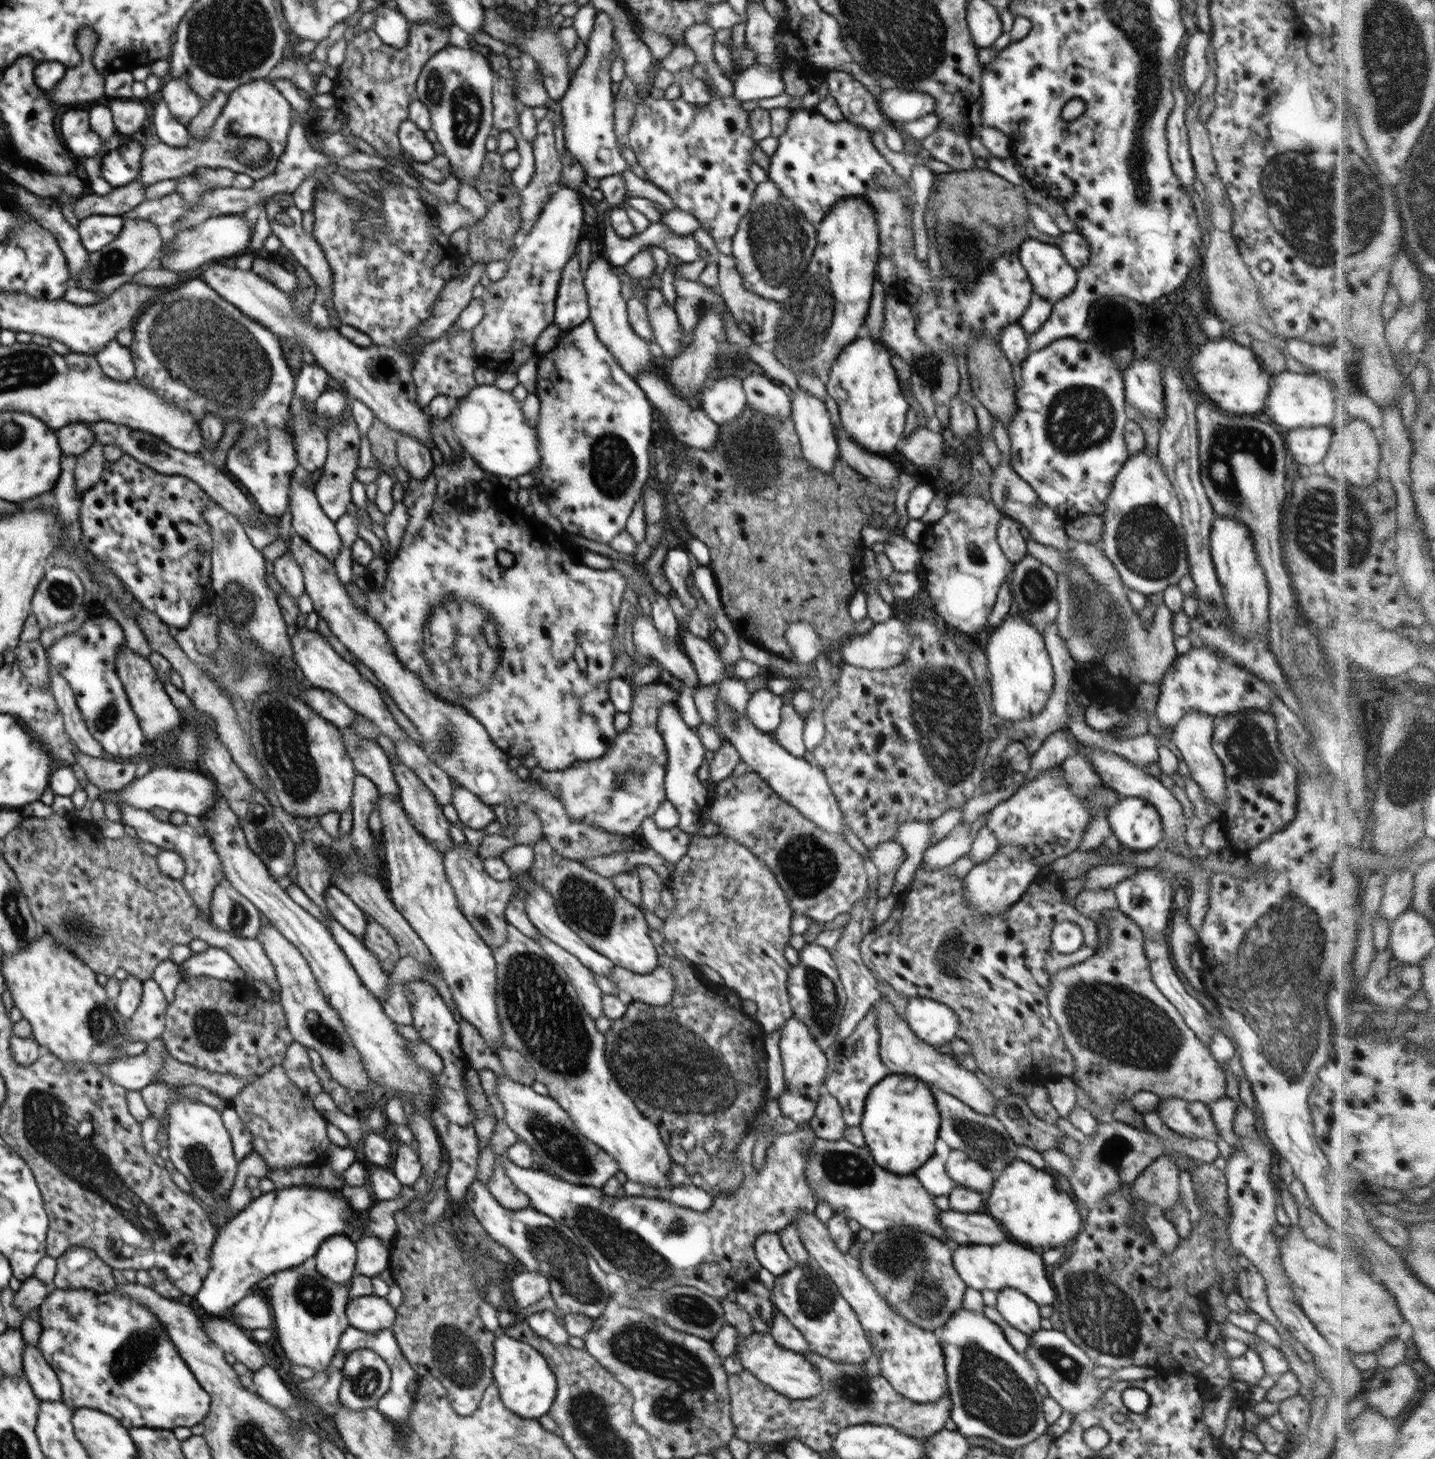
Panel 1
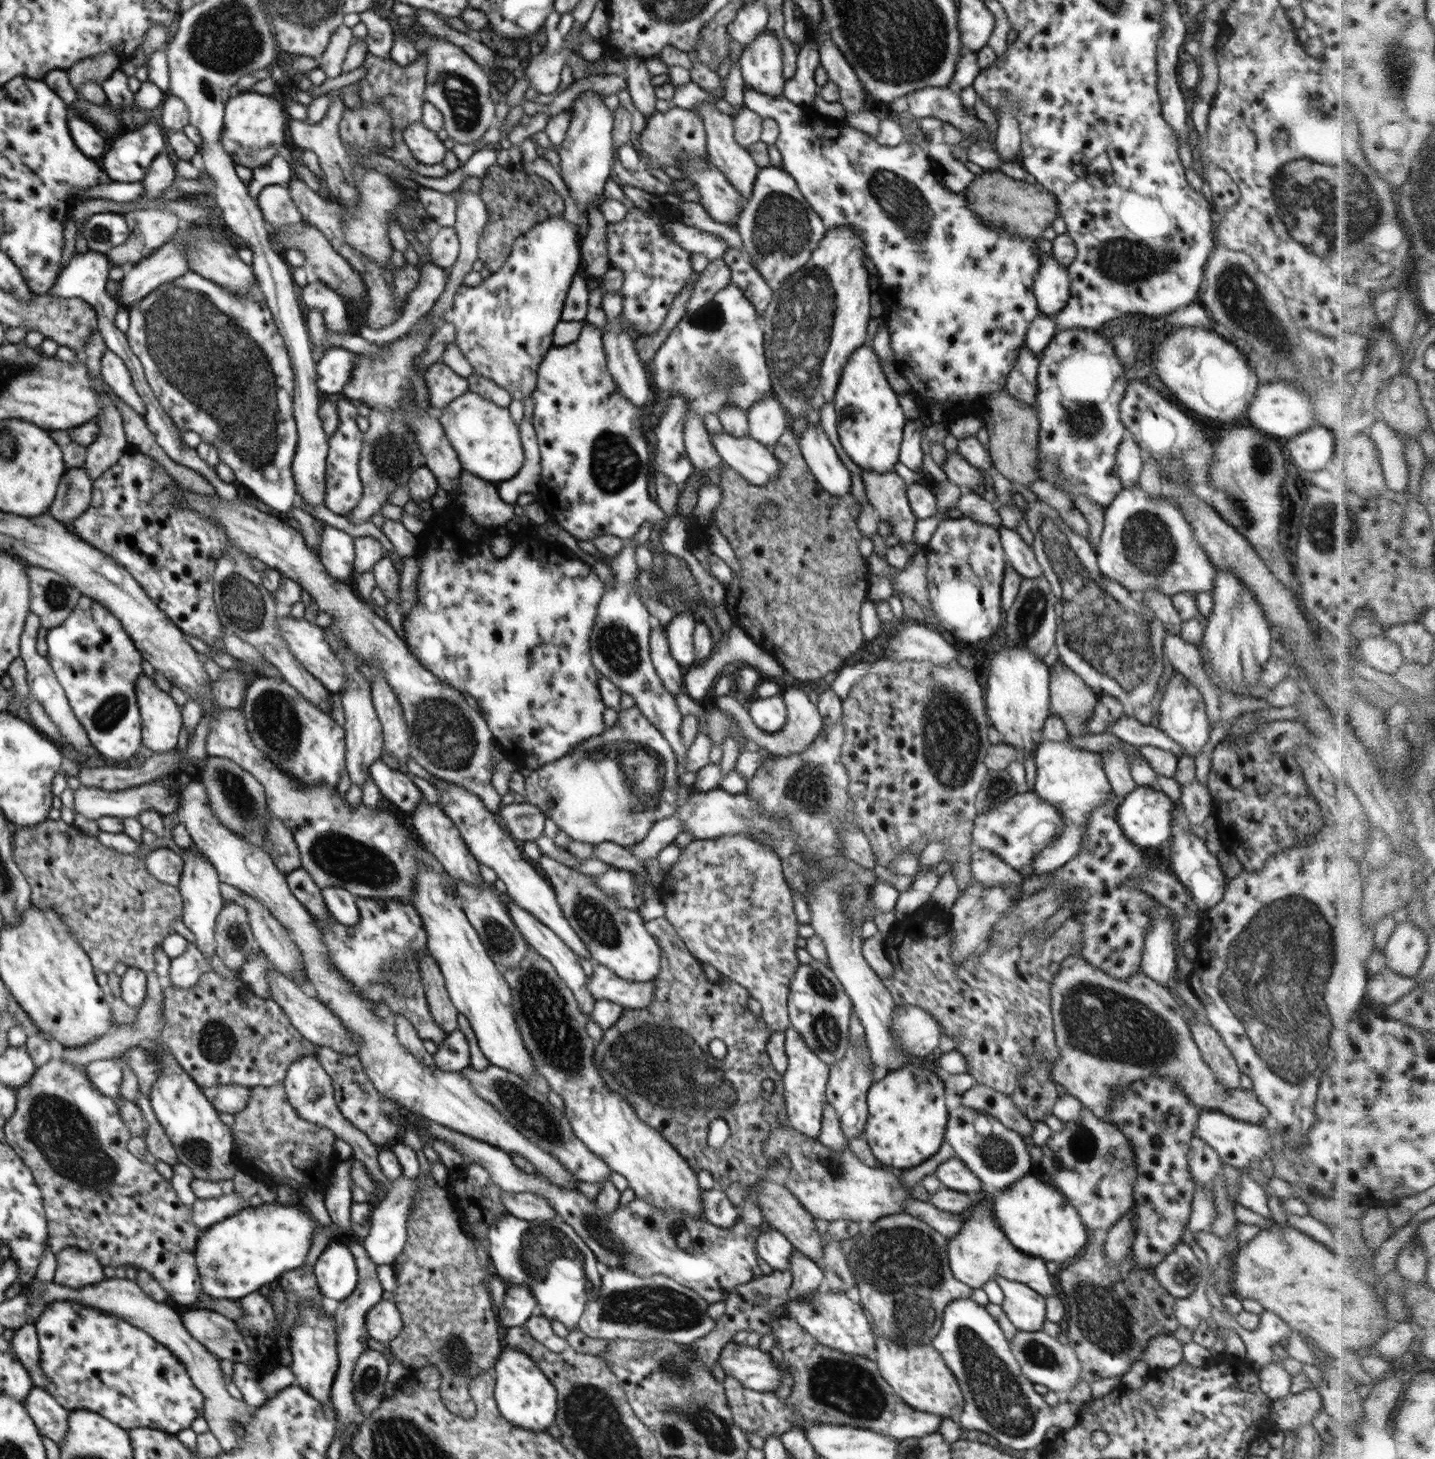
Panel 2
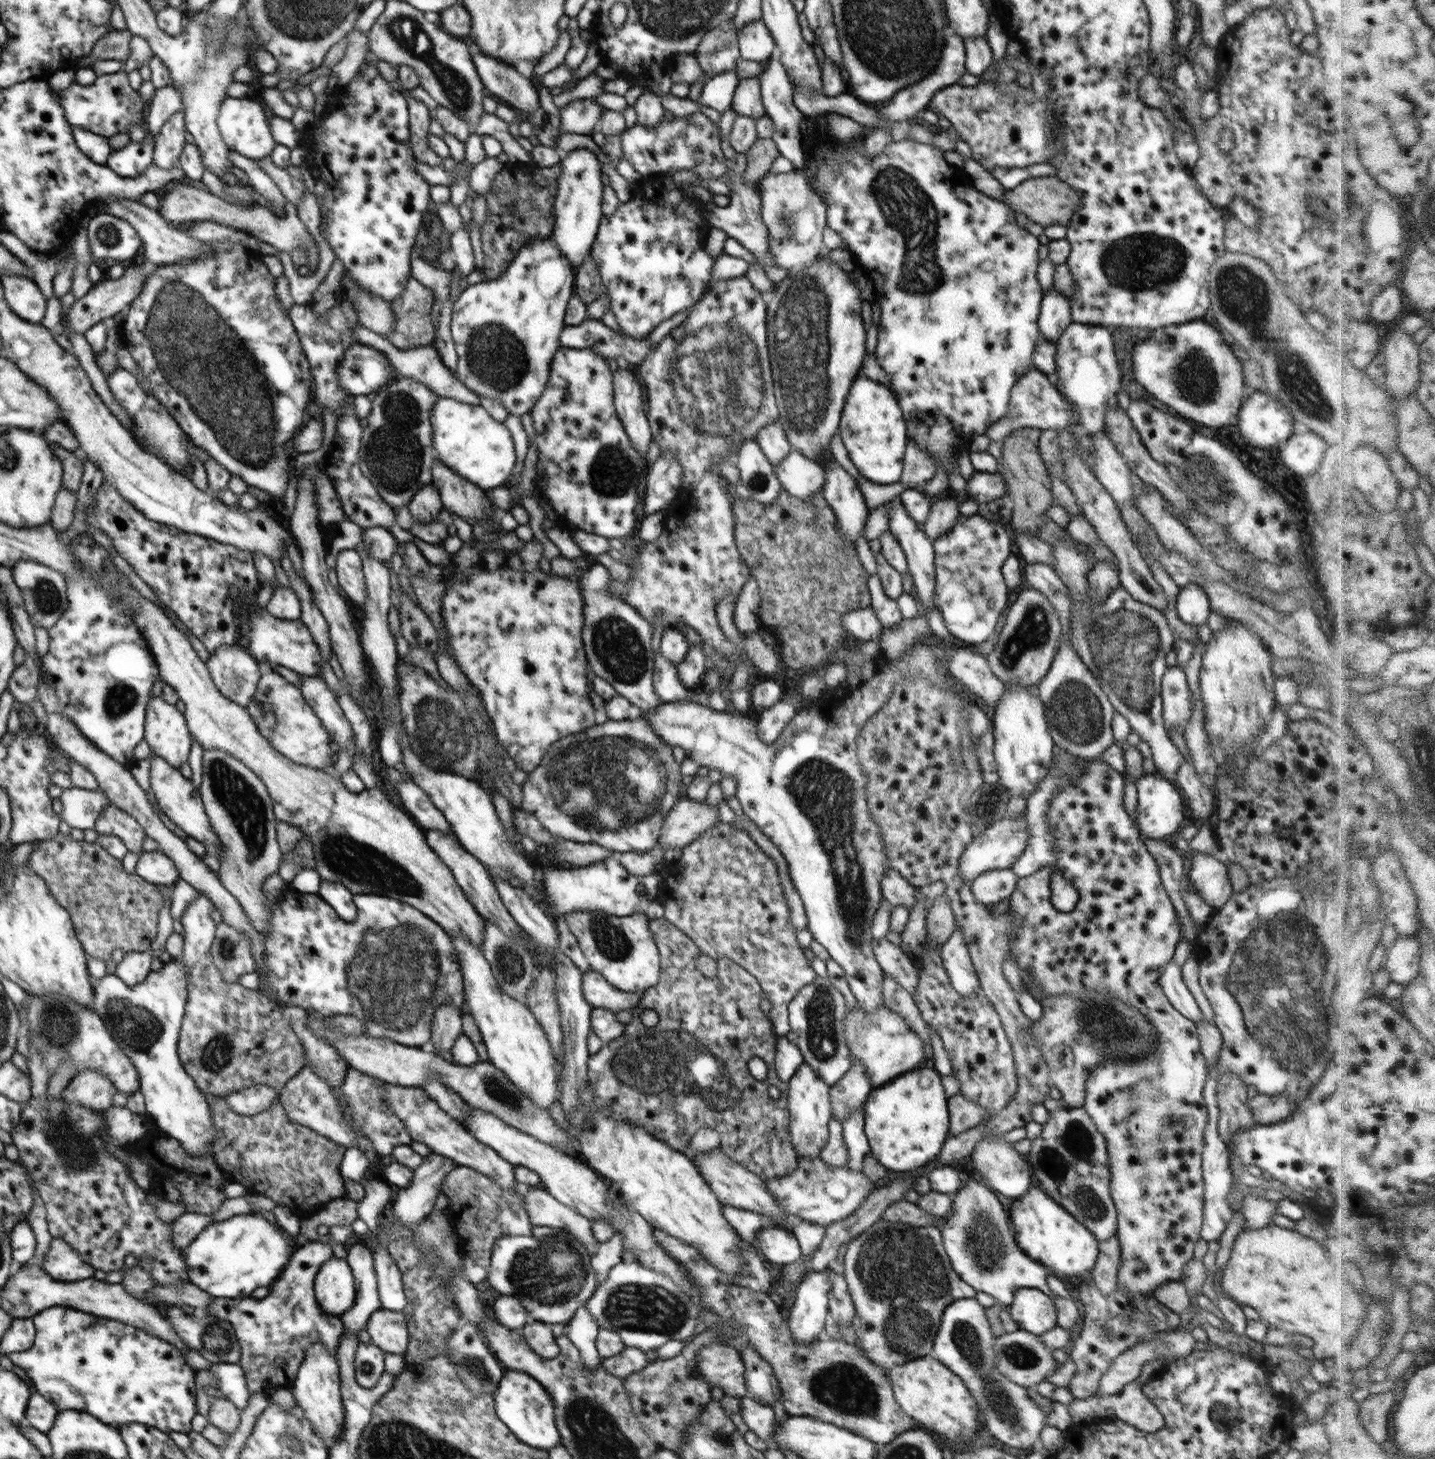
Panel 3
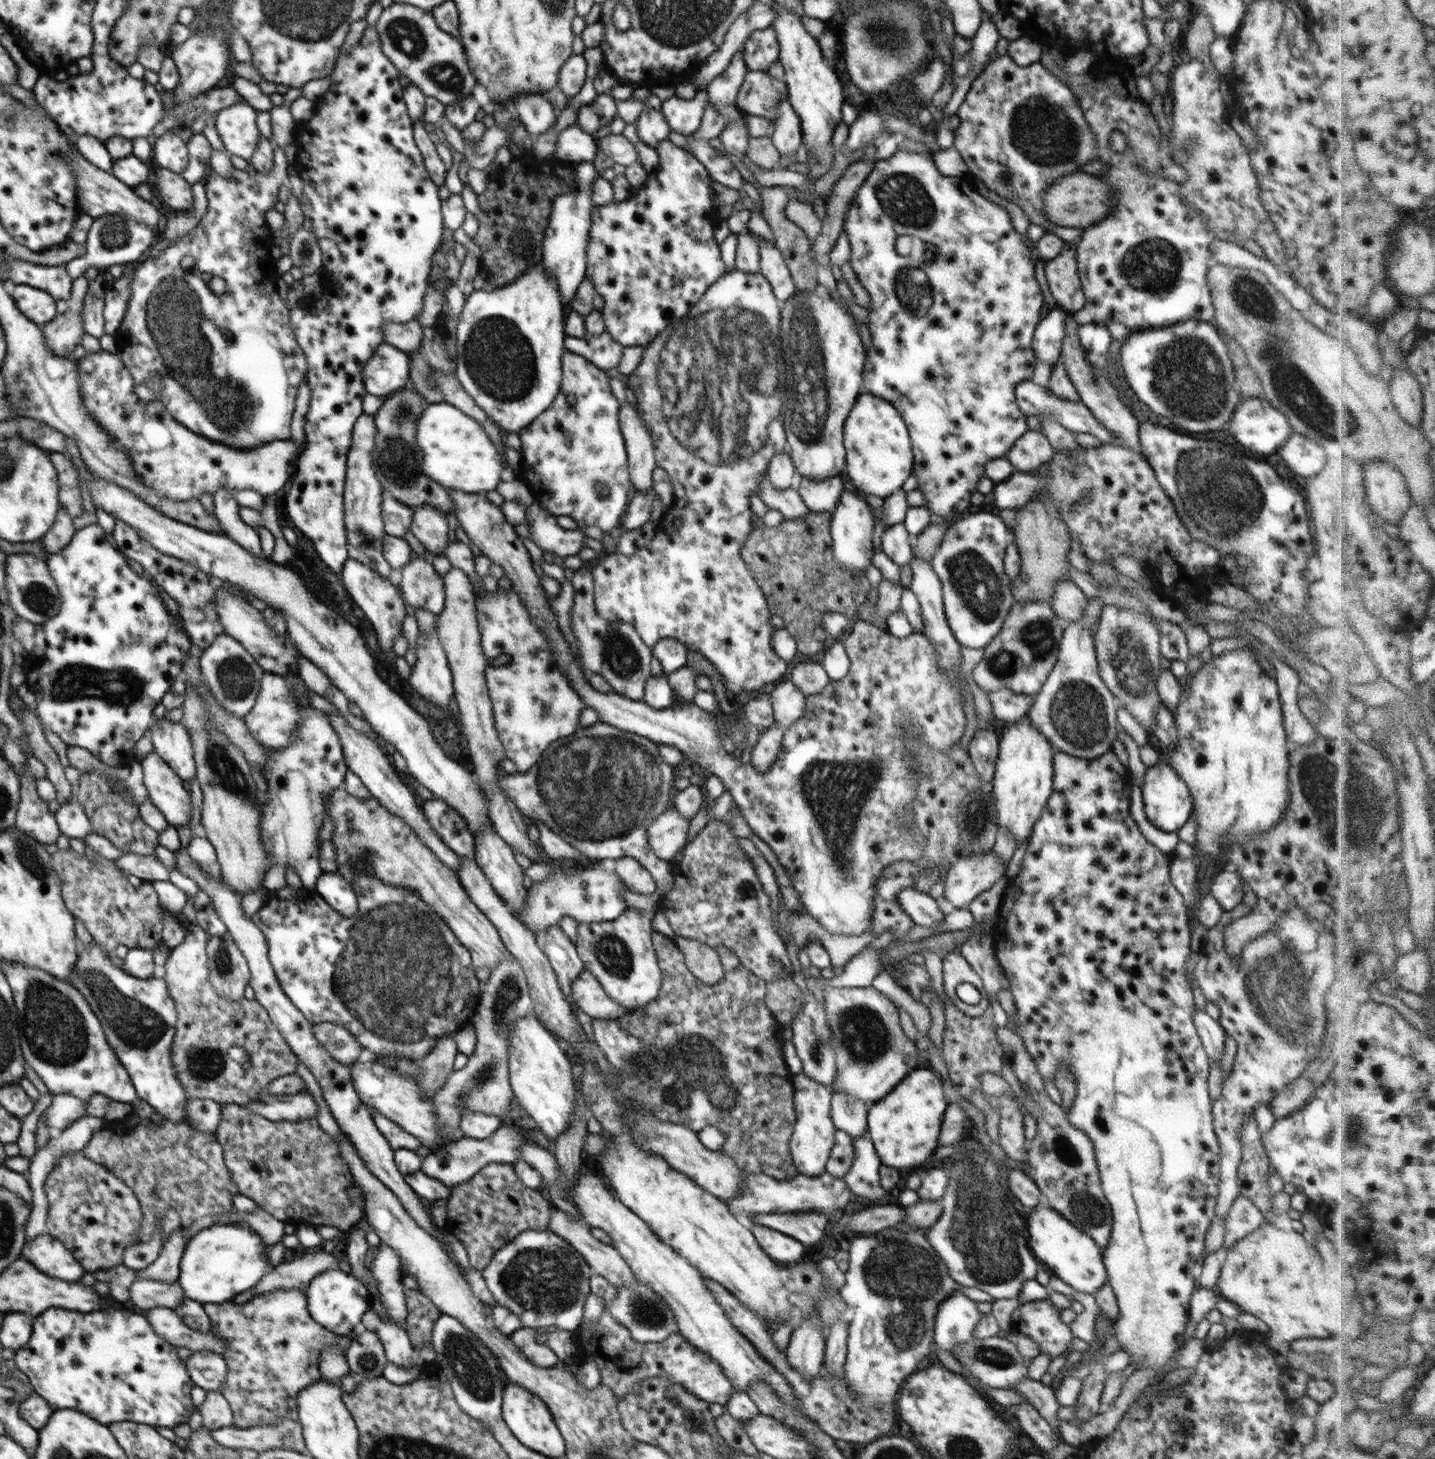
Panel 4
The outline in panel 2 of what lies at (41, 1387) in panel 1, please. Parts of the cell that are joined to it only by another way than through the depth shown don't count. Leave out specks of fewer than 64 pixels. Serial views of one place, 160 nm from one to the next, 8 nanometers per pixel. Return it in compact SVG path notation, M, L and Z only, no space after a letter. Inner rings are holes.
M26 1324L14 1330L12 1348L24 1368L29 1372L34 1387L44 1386L41 1380L42 1372L39 1367L40 1351L38 1329L33 1324Z

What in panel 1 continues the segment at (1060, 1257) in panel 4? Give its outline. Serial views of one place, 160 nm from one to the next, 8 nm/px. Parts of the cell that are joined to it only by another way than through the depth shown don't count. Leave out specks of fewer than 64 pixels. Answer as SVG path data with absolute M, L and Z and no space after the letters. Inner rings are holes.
M1020 1159L1004 1167L985 1197L987 1213L1002 1224L1015 1242L1035 1251L1050 1248L1065 1250L1064 1246L1082 1229L1082 1218L1074 1200L1063 1192L1050 1174Z

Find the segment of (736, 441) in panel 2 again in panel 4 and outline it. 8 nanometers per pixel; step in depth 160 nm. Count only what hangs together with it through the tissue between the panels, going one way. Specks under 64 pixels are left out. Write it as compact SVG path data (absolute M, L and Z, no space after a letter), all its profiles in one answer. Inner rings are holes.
M798 475L795 486L806 506L814 512L832 513L845 491L839 476L826 480L810 480L807 476Z

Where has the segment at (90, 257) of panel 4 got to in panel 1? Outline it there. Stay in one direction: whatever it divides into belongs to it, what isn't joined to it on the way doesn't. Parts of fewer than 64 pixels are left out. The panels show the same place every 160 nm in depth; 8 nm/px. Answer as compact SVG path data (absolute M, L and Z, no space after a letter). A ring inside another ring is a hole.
M94 215L80 221L77 232L88 252L96 252L110 244L123 228L120 215Z

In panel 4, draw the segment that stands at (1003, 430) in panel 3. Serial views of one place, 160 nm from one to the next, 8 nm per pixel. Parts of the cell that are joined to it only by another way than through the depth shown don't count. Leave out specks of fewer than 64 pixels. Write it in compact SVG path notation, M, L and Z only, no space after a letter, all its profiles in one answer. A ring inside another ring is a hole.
M1026 379L1019 382L1015 388L1015 399L1020 410L1025 416L1037 416L1042 420L1044 417L1056 419L1063 427L1070 432L1091 434L1101 440L1102 444L1114 444L1116 435L1110 432L1099 420L1092 414L1092 411L1084 404L1072 402L1071 400L1062 400L1053 394L1047 387L1041 387L1035 384L1032 379Z

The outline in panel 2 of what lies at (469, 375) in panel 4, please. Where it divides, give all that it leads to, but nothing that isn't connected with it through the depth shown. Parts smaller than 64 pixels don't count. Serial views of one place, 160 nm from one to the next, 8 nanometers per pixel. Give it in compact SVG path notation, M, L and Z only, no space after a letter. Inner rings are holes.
M564 214L540 222L514 241L510 256L500 269L480 284L473 287L463 284L456 291L453 307L446 320L455 326L456 346L472 365L474 373L508 390L514 400L523 401L536 390L538 367L553 347L553 334L557 323L561 321L568 289L580 266L578 236L573 224L564 219Z

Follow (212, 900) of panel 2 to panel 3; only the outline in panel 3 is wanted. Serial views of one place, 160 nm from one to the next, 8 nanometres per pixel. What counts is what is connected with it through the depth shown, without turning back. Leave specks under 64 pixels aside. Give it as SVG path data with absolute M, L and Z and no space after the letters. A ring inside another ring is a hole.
M199 890L197 892L200 894L196 897L192 903L186 907L182 917L180 918L181 923L184 928L183 936L183 947L181 950L181 959L187 968L187 1001L185 1004L185 1013L183 1016L183 1021L181 1024L181 1031L179 1032L178 1040L178 1055L179 1059L184 1066L184 1071L194 1080L196 1087L203 1094L212 1094L214 1097L222 1097L226 1094L231 1094L231 1092L238 1092L244 1088L252 1087L253 1085L264 1085L268 1088L274 1088L278 1092L284 1088L286 1082L289 1082L300 1070L306 1067L308 1060L306 1060L306 1053L304 1053L304 1045L300 1042L300 1039L296 1037L296 1033L290 1026L289 1019L285 1019L283 1015L284 1007L274 1003L265 993L260 990L252 990L245 988L244 986L238 986L238 990L232 990L232 983L226 982L226 990L224 990L224 983L222 982L221 975L219 971L214 966L212 962L212 955L210 952L213 940L215 939L215 930L217 929L217 924L212 920L211 912L216 909L214 903L207 897L204 896Z

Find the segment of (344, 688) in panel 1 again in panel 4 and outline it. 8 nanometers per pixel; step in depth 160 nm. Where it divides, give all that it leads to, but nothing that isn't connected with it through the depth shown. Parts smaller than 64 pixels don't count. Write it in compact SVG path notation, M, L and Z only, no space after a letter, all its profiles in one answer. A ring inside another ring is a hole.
M220 588L220 590L216 590L216 612L220 616L220 623L224 627L225 634L241 643L253 656L253 660L263 668L263 672L283 676L288 673L298 673L297 660L301 653L294 645L294 641L288 634L278 635L276 631L272 631L266 625L263 613L256 610L249 600Z

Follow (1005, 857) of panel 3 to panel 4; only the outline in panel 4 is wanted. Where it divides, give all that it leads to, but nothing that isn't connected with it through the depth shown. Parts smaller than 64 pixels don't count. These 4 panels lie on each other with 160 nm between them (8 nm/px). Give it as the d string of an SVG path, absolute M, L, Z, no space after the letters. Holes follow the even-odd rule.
M989 850L984 854L972 854L966 856L958 856L944 873L944 894L942 898L946 898L954 908L966 908L981 892L988 890L998 879L1002 878L1006 873L1001 860L996 858L996 853Z

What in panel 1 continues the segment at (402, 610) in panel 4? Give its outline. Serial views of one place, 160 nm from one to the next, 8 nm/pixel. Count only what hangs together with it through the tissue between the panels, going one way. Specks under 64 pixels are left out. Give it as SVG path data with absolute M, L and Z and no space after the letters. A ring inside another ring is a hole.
M298 463L293 472L291 492L289 492L290 505L288 510L292 514L292 531L298 533L316 552L326 557L328 561L334 562L340 548L342 548L342 537L338 534L335 522L330 520L322 510L314 488L310 487L310 476L311 473L304 470Z

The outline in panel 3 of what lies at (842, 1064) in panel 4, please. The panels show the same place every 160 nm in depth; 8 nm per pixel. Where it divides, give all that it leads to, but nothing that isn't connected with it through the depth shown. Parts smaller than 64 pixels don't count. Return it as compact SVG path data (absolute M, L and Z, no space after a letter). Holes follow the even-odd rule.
M718 821L701 835L682 849L678 862L668 864L671 875L663 880L666 894L658 896L664 908L664 918L695 942L701 953L714 960L730 958L755 976L766 993L766 999L772 1003L768 1016L774 1032L777 1036L785 1037L791 1031L788 1012L790 1001L817 974L796 941L796 930L791 923L787 898L778 877L778 867L774 859L766 855L746 831L728 823ZM884 1003L870 1012L856 1005L854 1010L846 1011L843 1023L851 1063L856 1063L858 1060L858 1063L864 1065L873 1089L882 1087L900 1075L925 1064L923 1060L925 1045L920 1037L900 1015L891 1011Z

